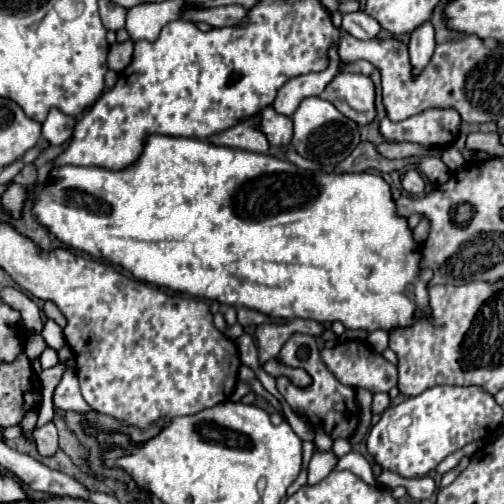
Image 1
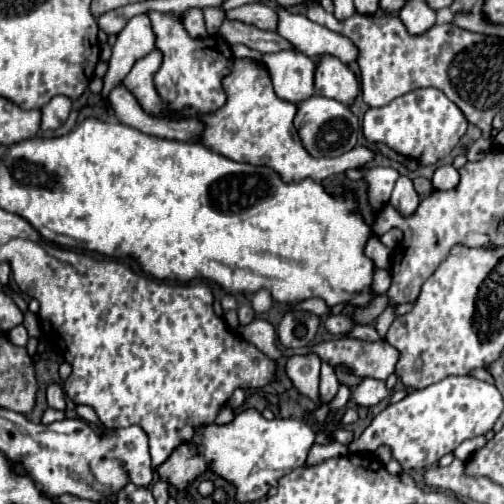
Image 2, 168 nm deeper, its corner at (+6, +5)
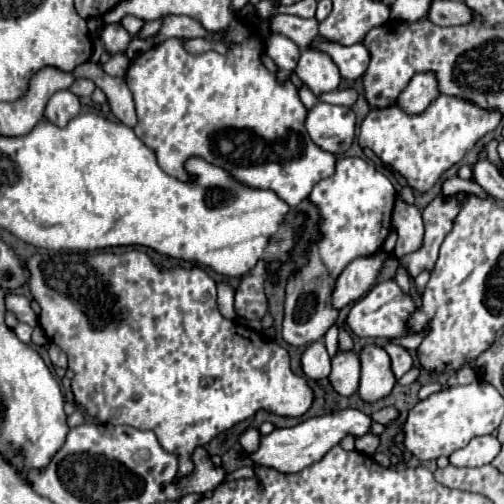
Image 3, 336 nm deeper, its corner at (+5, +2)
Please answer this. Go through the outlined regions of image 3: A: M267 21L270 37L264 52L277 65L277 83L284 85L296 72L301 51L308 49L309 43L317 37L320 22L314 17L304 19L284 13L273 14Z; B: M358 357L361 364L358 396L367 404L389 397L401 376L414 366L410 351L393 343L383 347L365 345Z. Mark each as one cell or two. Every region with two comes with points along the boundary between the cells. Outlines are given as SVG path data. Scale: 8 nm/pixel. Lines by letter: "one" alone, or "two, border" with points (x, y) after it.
A: two, border (270, 33), (286, 35), (302, 50)
B: two, border (382, 347), (389, 359), (390, 371), (396, 381)

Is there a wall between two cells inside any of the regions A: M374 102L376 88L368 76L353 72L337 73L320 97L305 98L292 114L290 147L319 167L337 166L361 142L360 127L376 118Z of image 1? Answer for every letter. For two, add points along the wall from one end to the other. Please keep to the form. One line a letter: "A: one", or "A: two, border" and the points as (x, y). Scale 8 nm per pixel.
A: two, border (320, 97), (327, 99), (359, 128)

